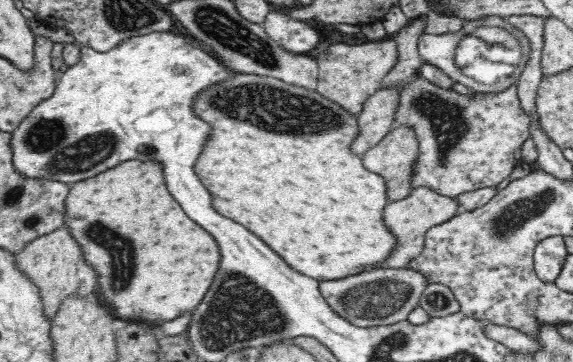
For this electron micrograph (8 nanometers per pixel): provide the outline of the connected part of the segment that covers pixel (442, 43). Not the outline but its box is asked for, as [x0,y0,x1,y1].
[418,16,530,92]

